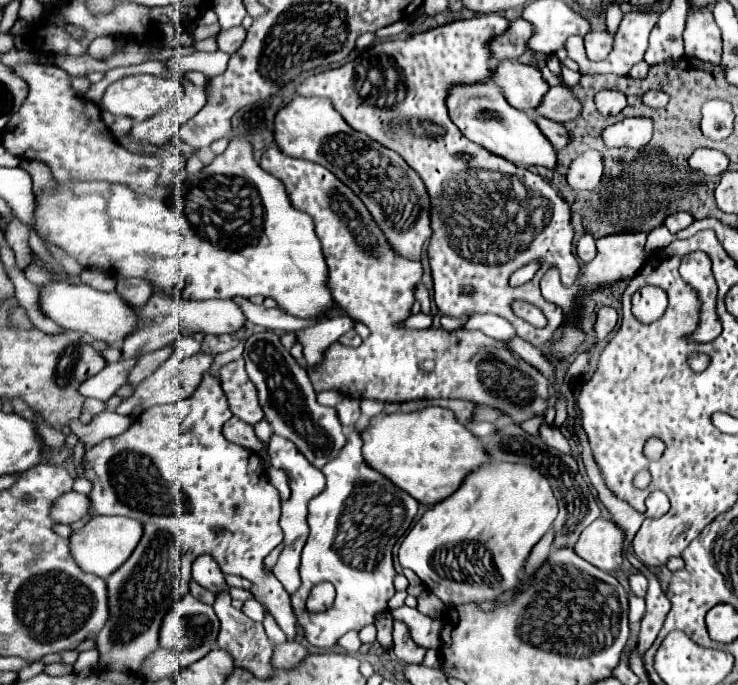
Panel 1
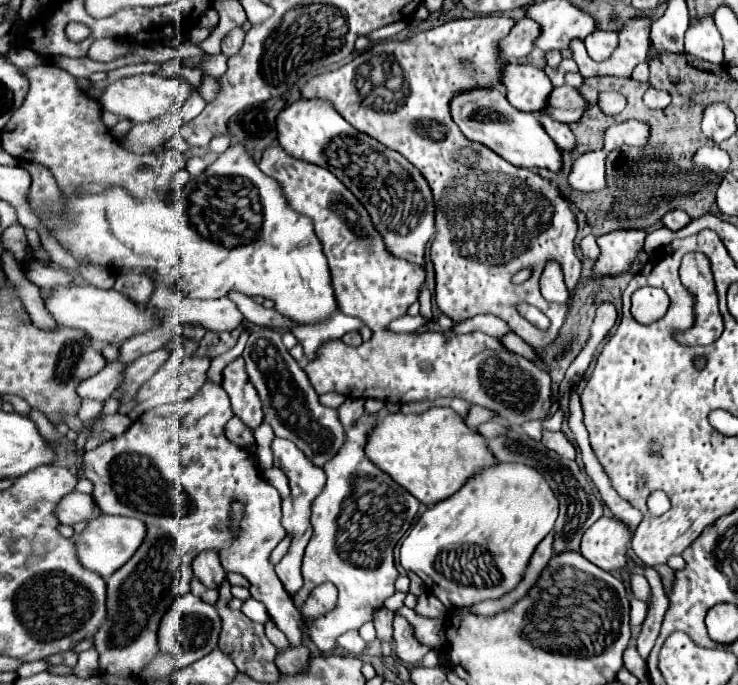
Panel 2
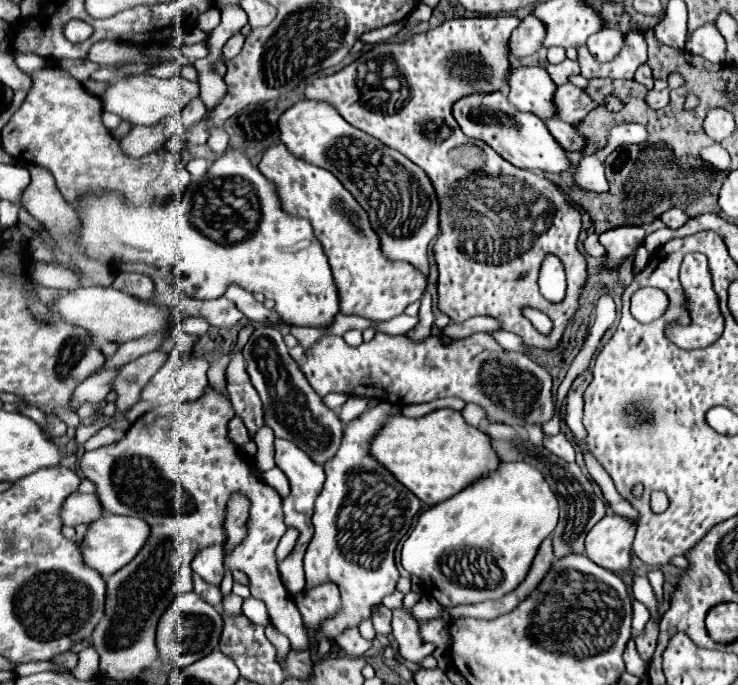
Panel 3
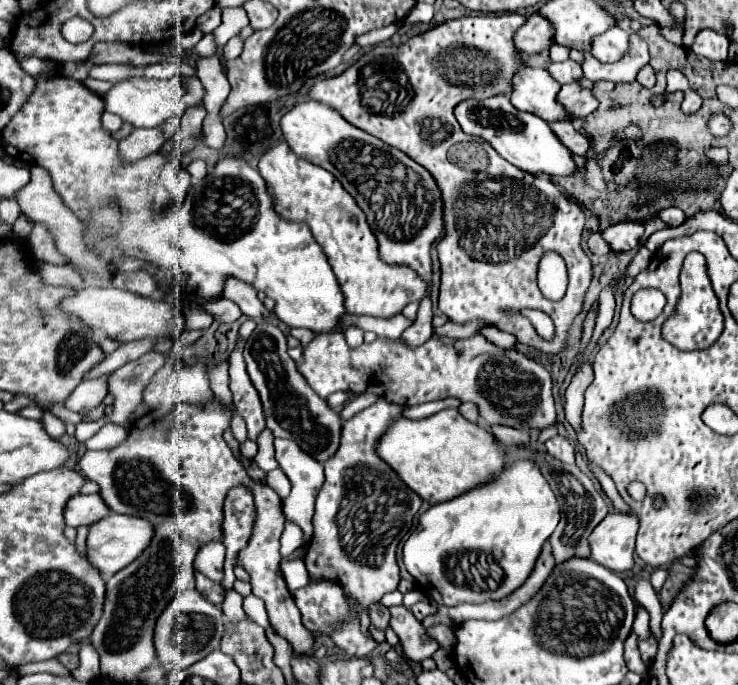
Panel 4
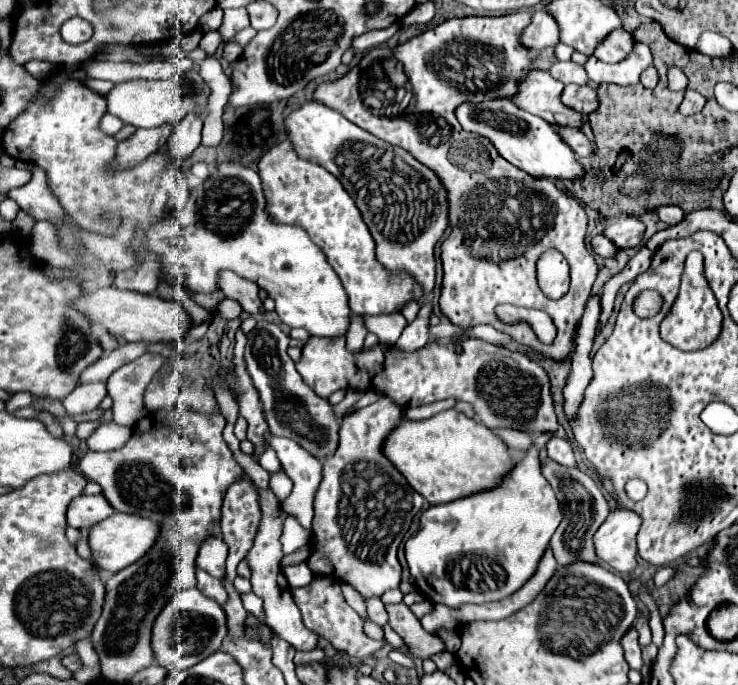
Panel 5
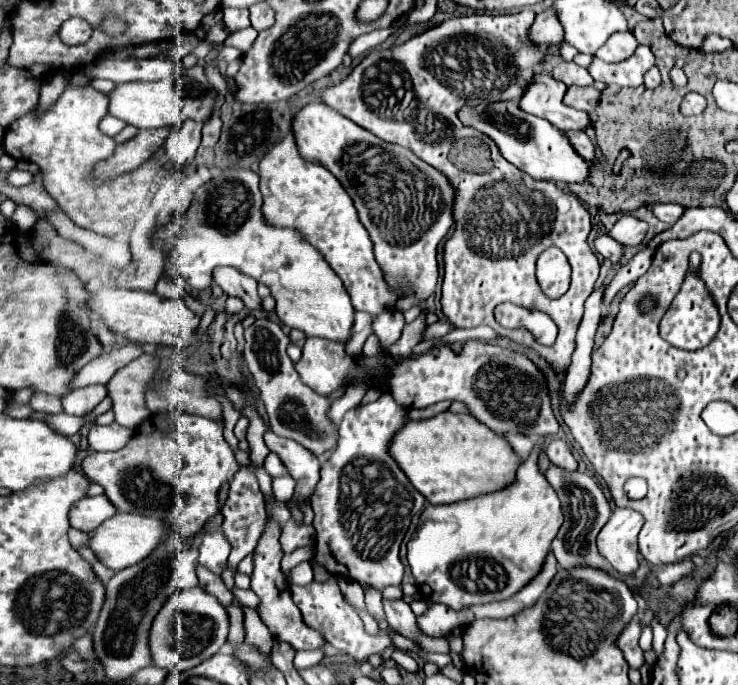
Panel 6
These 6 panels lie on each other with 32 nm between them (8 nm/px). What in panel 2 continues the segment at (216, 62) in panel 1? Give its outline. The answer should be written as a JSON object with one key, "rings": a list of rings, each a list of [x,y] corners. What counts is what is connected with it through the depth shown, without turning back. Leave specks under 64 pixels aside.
{"rings":[[[222,52],[216,54],[216,56],[210,56],[210,54],[202,54],[198,58],[184,58],[182,60],[182,68],[196,68],[208,76],[222,76],[226,72],[226,62],[228,62],[228,56],[224,56]]]}

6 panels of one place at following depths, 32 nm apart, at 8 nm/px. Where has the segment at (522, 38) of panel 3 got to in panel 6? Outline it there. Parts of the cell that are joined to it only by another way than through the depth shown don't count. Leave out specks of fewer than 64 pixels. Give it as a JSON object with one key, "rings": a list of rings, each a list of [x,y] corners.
{"rings":[[[550,8],[536,14],[528,38],[538,46],[556,46],[562,42],[562,26],[558,24],[558,18],[554,12],[550,12]]]}

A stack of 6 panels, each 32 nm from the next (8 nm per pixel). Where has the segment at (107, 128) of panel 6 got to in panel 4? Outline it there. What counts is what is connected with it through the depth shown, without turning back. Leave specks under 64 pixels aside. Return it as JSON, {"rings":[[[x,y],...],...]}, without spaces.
{"rings":[[[104,112],[104,116],[102,116],[102,126],[112,134],[112,132],[116,132],[116,130],[122,126],[122,120],[120,120],[120,116],[116,116],[116,114]]]}

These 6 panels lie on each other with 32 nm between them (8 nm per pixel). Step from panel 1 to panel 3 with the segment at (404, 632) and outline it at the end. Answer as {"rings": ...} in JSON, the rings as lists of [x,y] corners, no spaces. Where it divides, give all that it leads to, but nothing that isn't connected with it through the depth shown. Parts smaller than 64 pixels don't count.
{"rings":[[[394,610],[392,618],[392,634],[396,638],[398,656],[406,662],[420,664],[424,656],[434,652],[432,644],[426,644],[418,636],[418,624],[404,610]]]}

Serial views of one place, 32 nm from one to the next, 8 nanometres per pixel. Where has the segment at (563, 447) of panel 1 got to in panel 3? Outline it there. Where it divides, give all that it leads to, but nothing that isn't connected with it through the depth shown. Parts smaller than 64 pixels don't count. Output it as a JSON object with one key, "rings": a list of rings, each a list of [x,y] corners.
{"rings":[[[560,432],[560,434],[556,434],[556,436],[546,436],[544,438],[544,446],[550,450],[550,452],[554,452],[556,456],[560,456],[560,458],[564,458],[564,460],[568,460],[568,462],[574,462],[574,446],[566,440],[566,436]]]}

